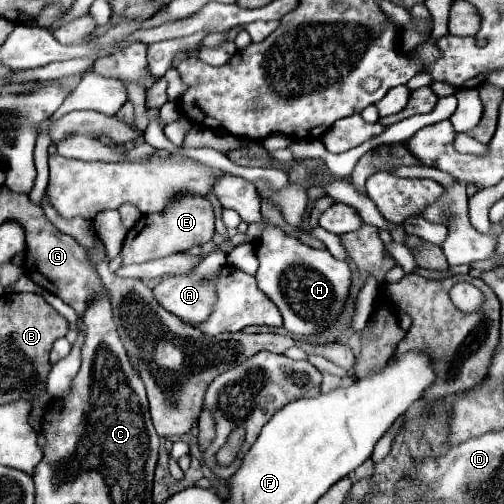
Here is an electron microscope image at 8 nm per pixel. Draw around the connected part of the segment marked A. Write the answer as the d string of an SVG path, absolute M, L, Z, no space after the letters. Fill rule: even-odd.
M214 251L208 257L204 257L194 271L190 271L186 275L164 277L162 283L158 283L154 287L154 297L158 299L158 303L166 311L176 315L184 323L200 325L200 323L204 323L208 319L208 313L212 311L212 307L216 303L216 275L220 273L220 269L224 265L226 265L226 255L222 251Z

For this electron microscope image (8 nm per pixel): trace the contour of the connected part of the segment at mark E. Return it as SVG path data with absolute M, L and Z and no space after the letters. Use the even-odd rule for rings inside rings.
M184 195L176 199L168 211L142 217L130 231L122 247L122 263L144 263L150 259L168 257L172 253L188 251L194 245L204 245L214 237L214 213L206 197Z

